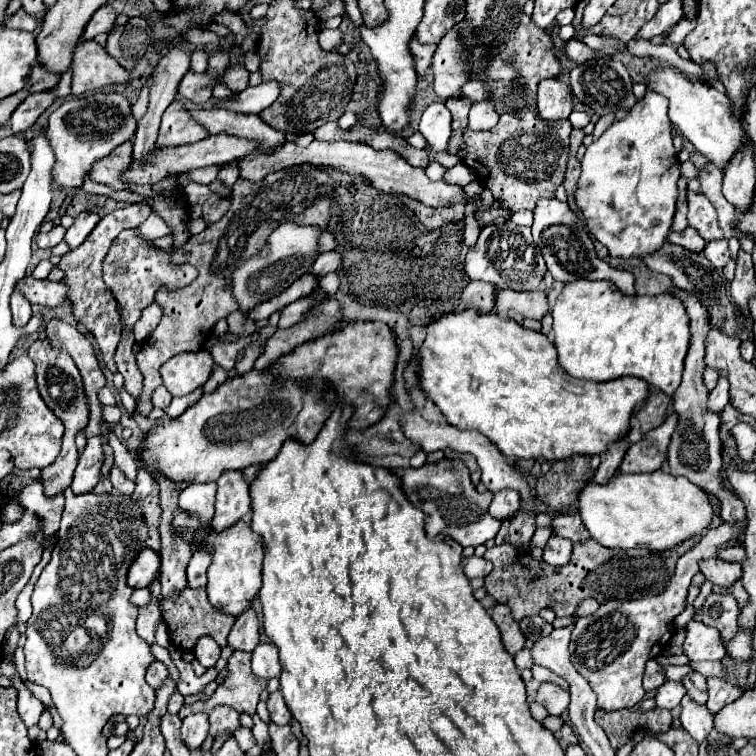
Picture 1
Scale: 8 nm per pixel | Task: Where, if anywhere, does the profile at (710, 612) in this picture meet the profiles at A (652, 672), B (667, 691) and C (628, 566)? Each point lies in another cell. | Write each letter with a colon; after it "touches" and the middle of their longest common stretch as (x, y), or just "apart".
A: apart
B: apart
C: apart

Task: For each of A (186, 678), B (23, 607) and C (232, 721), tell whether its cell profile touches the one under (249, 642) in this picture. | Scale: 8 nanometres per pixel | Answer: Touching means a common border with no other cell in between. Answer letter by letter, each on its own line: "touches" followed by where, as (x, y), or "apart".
A: apart
B: apart
C: apart

